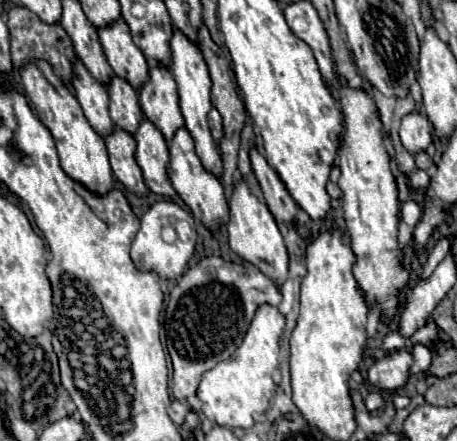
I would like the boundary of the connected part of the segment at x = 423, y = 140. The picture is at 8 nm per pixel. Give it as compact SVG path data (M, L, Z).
M419 112L407 114L399 128L399 136L401 136L405 150L411 154L425 152L427 146L431 144L431 130L433 130L433 126L423 114L419 114Z

